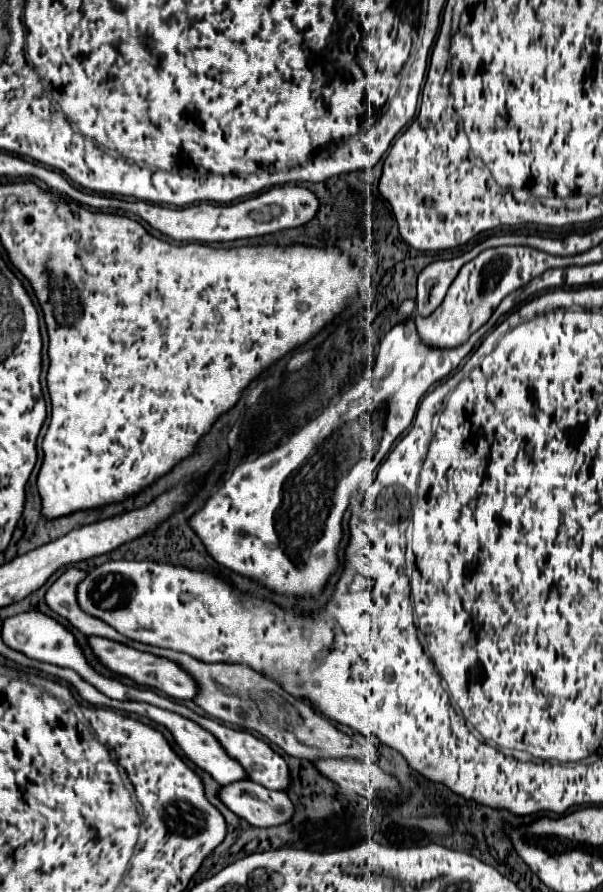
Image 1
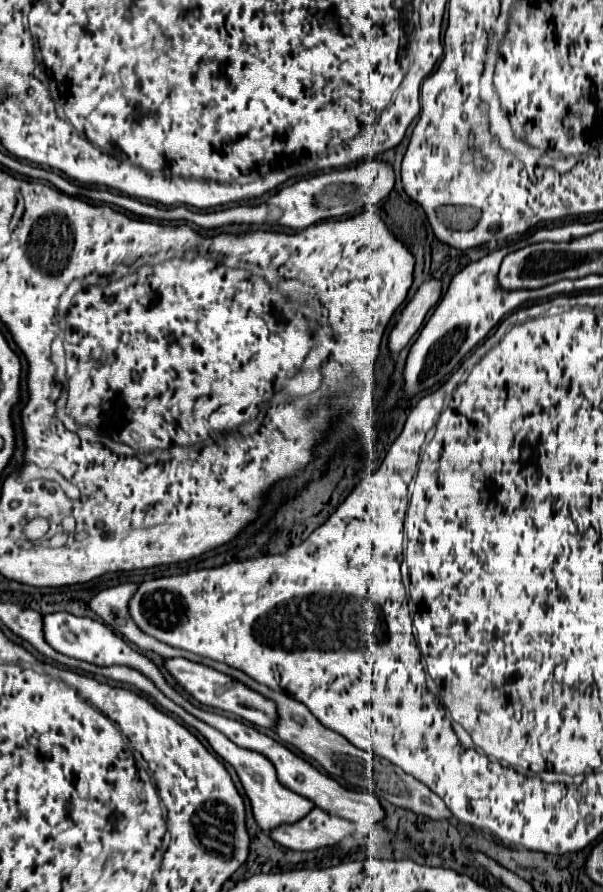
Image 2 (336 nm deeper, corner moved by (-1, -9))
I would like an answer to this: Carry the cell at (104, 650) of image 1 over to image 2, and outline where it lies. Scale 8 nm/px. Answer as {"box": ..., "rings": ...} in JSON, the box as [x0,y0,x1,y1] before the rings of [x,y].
{"box":[166,658,278,728],"rings":[[[170,658],[170,660],[166,660],[166,668],[172,672],[172,676],[178,680],[178,684],[190,696],[194,696],[200,704],[206,704],[206,706],[236,714],[238,718],[248,720],[250,724],[260,726],[260,728],[274,728],[274,724],[278,724],[278,712],[276,712],[274,700],[266,700],[266,696],[250,690],[248,686],[244,686],[242,682],[238,682],[234,678],[230,678],[230,676],[210,668],[210,666],[190,662],[186,658]]]}

